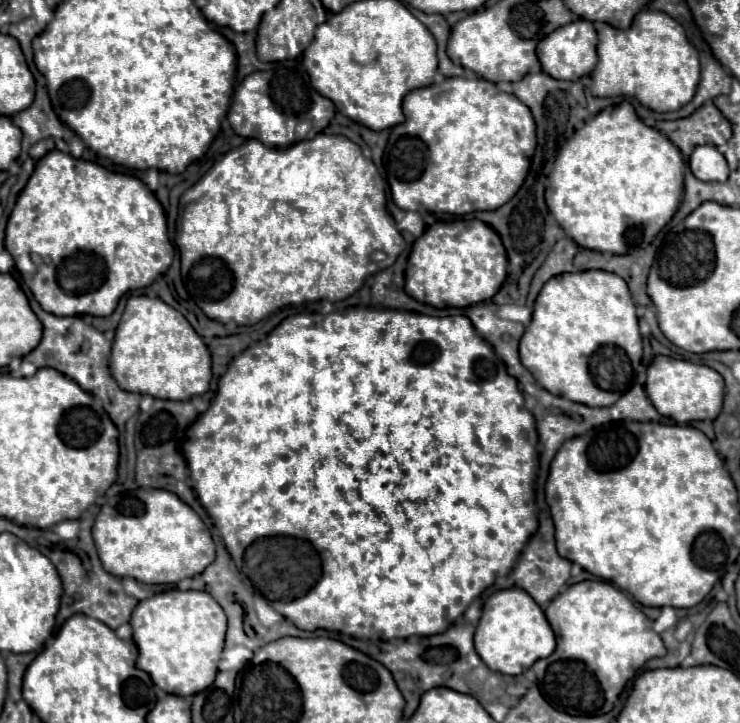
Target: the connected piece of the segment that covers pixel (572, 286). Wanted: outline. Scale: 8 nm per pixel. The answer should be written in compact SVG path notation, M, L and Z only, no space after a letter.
M608 271L562 273L552 277L534 303L534 315L520 339L522 365L552 395L588 407L614 405L634 383L638 365L642 363L642 337L638 331L638 315L628 285L622 277Z

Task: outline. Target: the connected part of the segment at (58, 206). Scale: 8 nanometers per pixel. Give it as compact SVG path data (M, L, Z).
M50 151L44 159L40 159L40 163L36 165L32 177L28 179L24 191L20 193L16 207L12 209L10 217L8 217L8 225L6 225L6 251L14 257L14 263L24 279L24 283L28 285L28 289L32 291L34 299L44 307L44 311L52 313L52 315L94 315L94 317L106 317L112 315L112 311L116 309L120 297L128 291L134 289L142 289L152 285L172 263L174 259L174 247L168 239L168 229L166 229L166 217L164 217L164 209L158 203L158 199L154 197L154 193L136 177L114 173L90 163L90 161L82 161L82 159L70 157L62 151Z

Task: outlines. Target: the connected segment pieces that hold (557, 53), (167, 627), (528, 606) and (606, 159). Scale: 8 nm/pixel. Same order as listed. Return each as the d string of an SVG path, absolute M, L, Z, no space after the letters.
M578 19L572 21L556 31L552 31L546 39L540 41L540 47L536 49L538 59L542 63L542 71L552 75L554 79L564 79L564 81L576 81L592 71L596 65L596 29L590 21Z
M180 589L158 593L158 595L144 599L136 605L130 625L134 629L134 641L140 651L136 665L142 671L148 671L148 675L152 675L152 681L160 689L164 689L166 693L172 693L172 695L186 697L186 695L196 695L214 683L214 677L218 673L220 653L224 647L226 615L224 615L222 607L208 593L180 591Z
M518 587L504 589L486 599L482 617L478 621L474 633L474 647L480 659L498 673L504 675L520 675L528 667L532 667L538 659L552 655L556 641L554 631L544 617L544 611L536 605L536 601Z
M624 101L620 105L606 107L602 113L586 121L586 125L576 131L572 139L568 139L568 143L560 149L554 161L554 171L548 179L544 197L554 219L580 247L602 253L626 255L648 245L656 237L656 233L676 213L682 193L684 159L680 151L660 131L644 125L636 117L634 107Z

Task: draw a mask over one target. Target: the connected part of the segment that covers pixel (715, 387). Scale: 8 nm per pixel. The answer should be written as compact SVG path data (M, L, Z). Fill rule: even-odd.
M656 357L648 367L646 393L654 403L654 407L658 409L658 413L674 419L676 423L716 419L718 413L722 411L724 379L720 377L718 371L706 365L690 363L684 359L678 361L672 357Z

